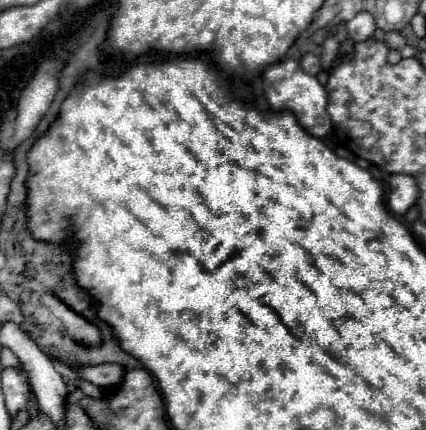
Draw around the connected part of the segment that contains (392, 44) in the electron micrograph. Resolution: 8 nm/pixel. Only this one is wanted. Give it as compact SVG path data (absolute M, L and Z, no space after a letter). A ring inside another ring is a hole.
M387 32L387 34L385 34L385 44L387 44L389 48L401 50L401 48L407 44L407 40L405 40L405 36L403 36L401 32Z

